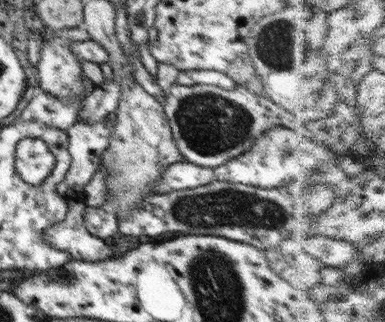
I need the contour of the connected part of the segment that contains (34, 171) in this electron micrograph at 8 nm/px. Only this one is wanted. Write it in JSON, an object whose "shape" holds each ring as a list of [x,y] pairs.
{"shape":[[[22,138],[16,146],[16,171],[27,183],[41,184],[54,169],[56,158],[40,138]]]}

